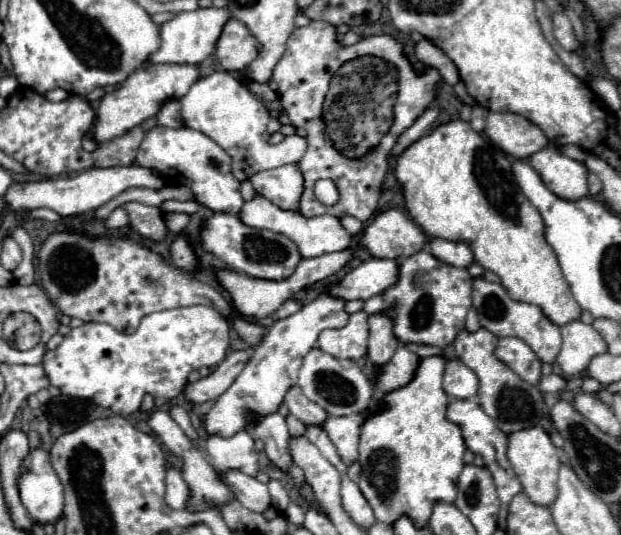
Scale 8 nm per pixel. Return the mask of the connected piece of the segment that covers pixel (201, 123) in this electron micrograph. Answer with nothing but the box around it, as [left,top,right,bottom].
[181,71,307,181]

